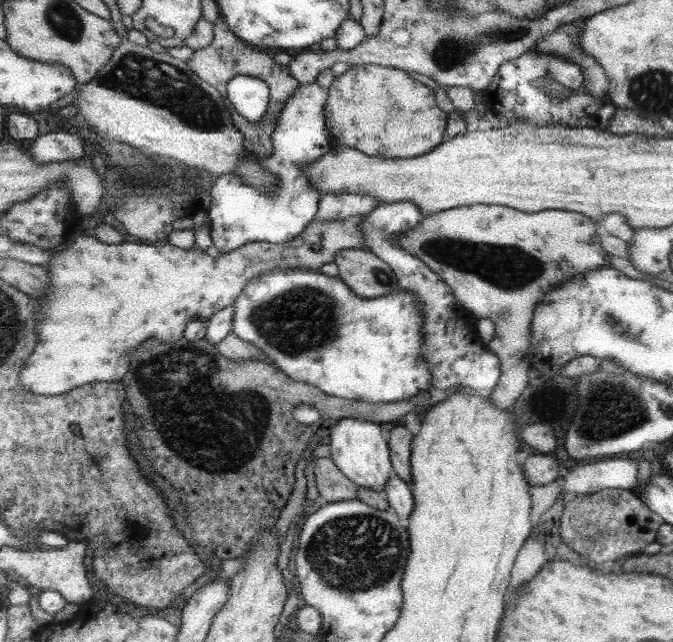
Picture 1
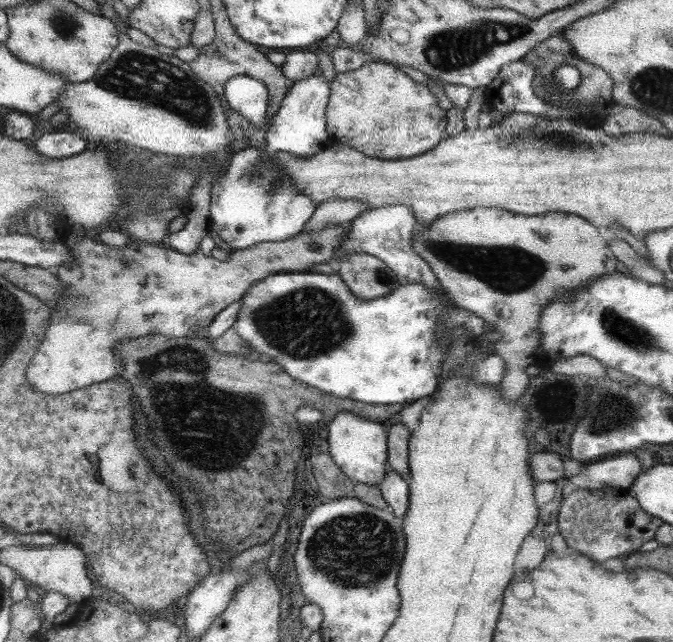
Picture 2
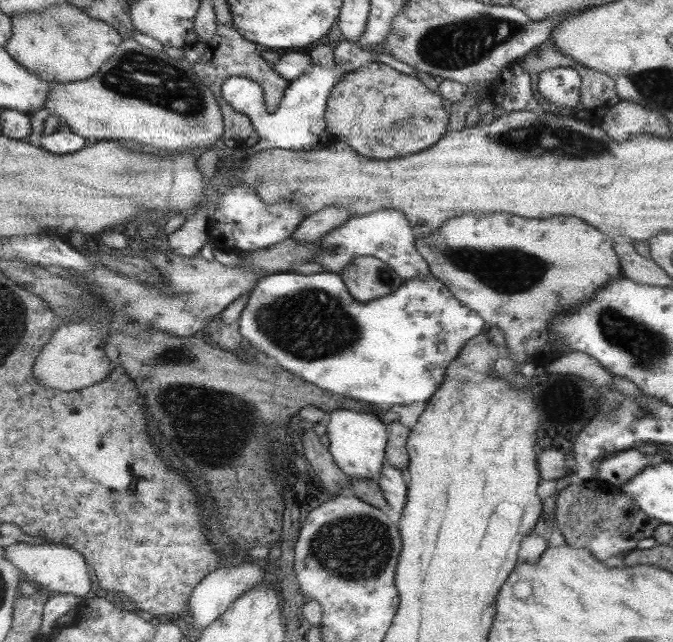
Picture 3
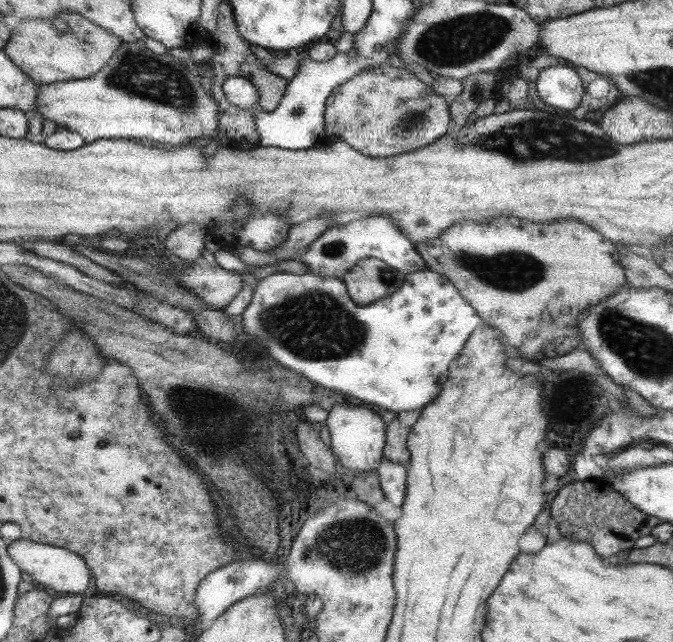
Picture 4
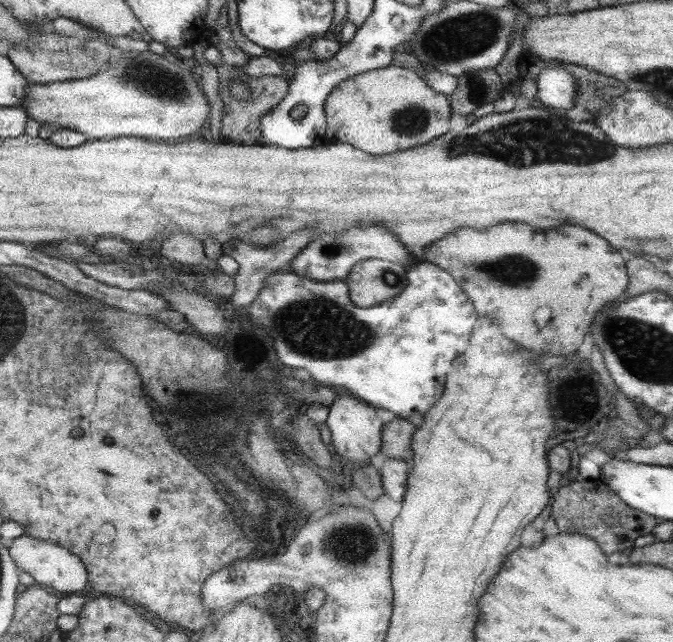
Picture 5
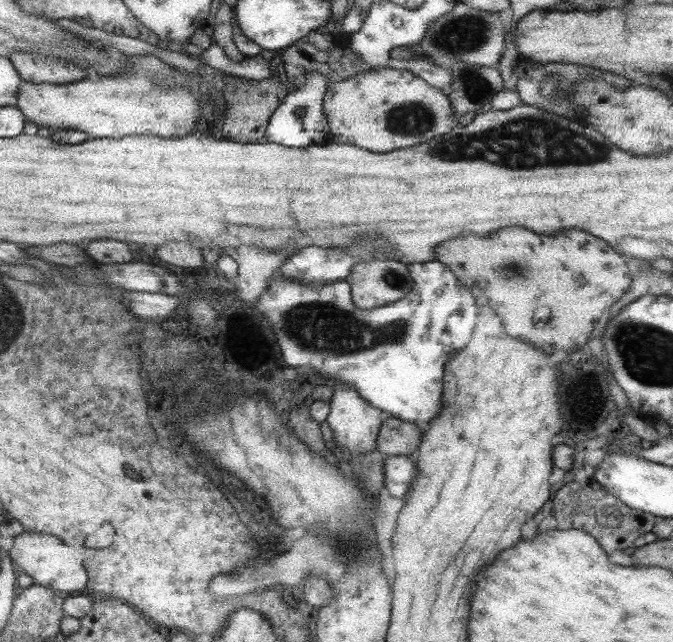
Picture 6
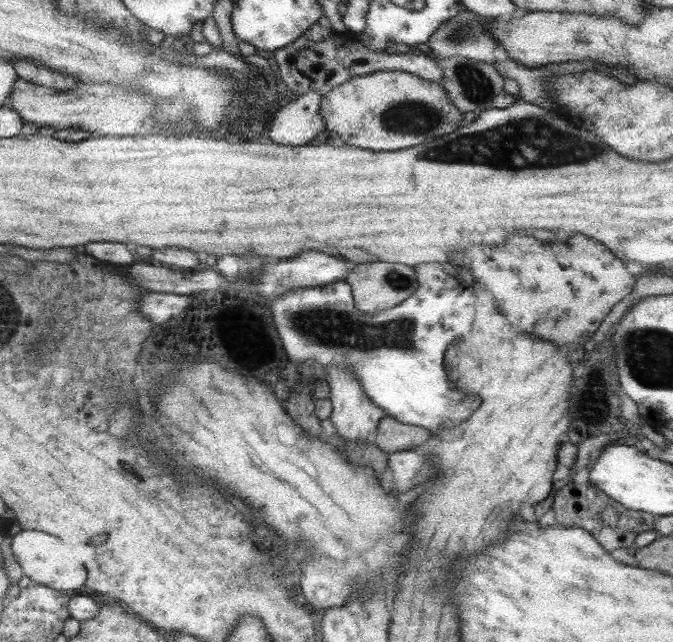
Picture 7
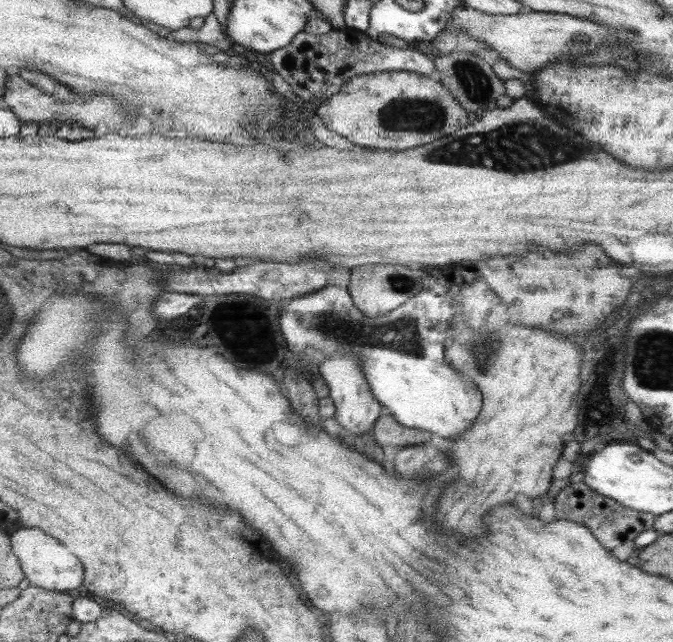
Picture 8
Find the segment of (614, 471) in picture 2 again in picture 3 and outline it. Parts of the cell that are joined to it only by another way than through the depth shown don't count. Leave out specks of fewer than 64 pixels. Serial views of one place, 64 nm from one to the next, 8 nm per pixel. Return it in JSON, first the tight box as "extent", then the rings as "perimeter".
{"extent":[592,450,655,486],"perimeter":[[[625,450],[617,456],[608,456],[598,467],[594,467],[597,477],[592,481],[619,486],[647,467],[653,458],[655,456],[645,456],[639,450]]]}

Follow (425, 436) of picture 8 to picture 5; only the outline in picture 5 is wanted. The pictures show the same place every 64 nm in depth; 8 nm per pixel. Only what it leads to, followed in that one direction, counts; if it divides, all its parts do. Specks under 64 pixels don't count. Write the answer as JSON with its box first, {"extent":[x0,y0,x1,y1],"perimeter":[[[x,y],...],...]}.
{"extent":[381,416,415,460],"perimeter":[[[397,416],[385,423],[381,445],[382,457],[409,460],[412,455],[412,434],[415,429],[415,425]]]}

